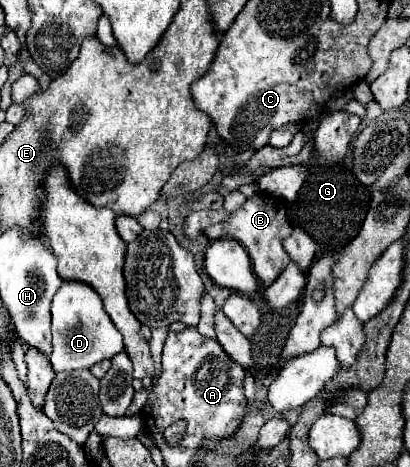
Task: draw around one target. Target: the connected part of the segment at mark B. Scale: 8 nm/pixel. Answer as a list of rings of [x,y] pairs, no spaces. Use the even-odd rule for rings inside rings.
[[[255,194],[251,198],[247,198],[247,202],[237,208],[235,212],[229,214],[227,220],[213,224],[205,230],[205,236],[209,240],[217,240],[217,238],[233,238],[237,242],[241,242],[251,258],[251,266],[253,266],[253,274],[259,278],[261,286],[267,288],[271,286],[271,282],[275,282],[275,278],[281,274],[281,270],[289,264],[289,254],[283,248],[283,240],[291,234],[291,224],[287,220],[285,208],[281,202],[277,202],[275,198],[265,198],[261,194]]]

